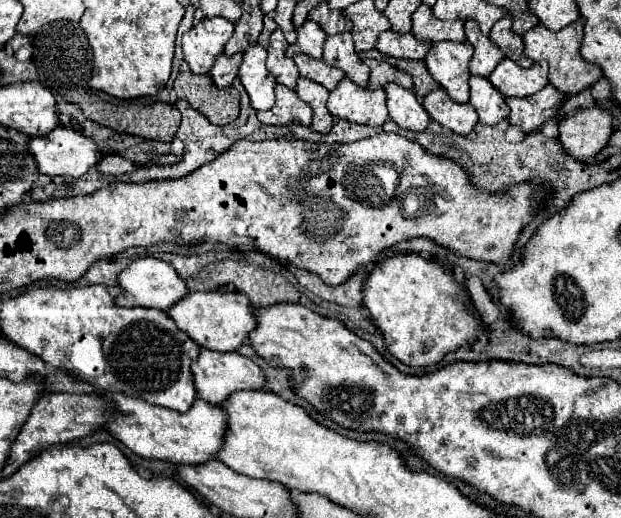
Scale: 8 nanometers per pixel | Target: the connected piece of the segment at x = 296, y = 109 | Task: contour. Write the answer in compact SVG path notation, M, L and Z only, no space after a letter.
M276 84L276 104L274 108L266 110L266 112L258 112L258 120L262 124L290 124L294 120L298 120L300 124L308 126L312 118L312 110L310 106L306 106L306 102L302 102L298 98L298 94L294 94L294 90Z

